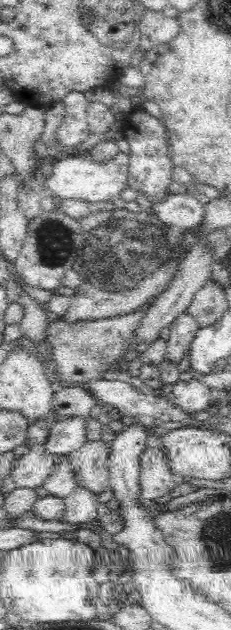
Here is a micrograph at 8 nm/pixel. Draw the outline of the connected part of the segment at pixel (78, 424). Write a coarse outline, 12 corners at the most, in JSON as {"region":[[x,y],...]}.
{"region":[[80,417],[54,418],[44,445],[69,456],[87,441]]}

